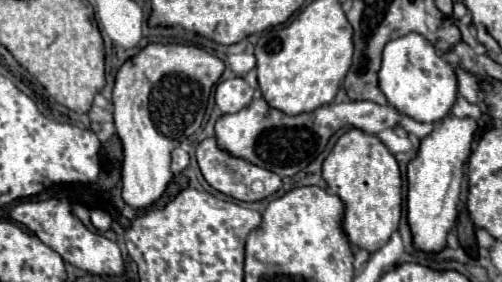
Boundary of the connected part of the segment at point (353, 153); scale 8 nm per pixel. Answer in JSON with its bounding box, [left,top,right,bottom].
[321,128,401,252]

